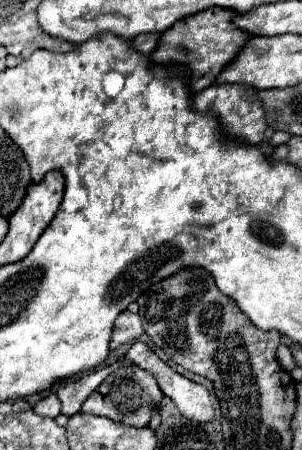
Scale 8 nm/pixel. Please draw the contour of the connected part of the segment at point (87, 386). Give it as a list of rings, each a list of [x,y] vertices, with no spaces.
[[[114,362],[110,366],[104,366],[100,370],[94,370],[94,372],[82,376],[78,380],[70,380],[64,386],[60,386],[58,392],[56,392],[58,398],[60,398],[60,402],[62,402],[60,414],[74,416],[76,412],[80,412],[80,406],[84,404],[84,400],[104,382],[104,378],[108,374],[112,374],[118,368],[120,368],[120,362]]]

